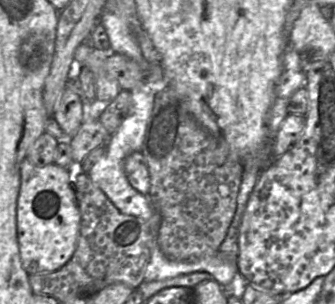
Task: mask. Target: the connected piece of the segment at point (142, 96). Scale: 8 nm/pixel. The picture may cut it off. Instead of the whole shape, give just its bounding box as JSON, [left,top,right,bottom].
[86,89,155,220]

